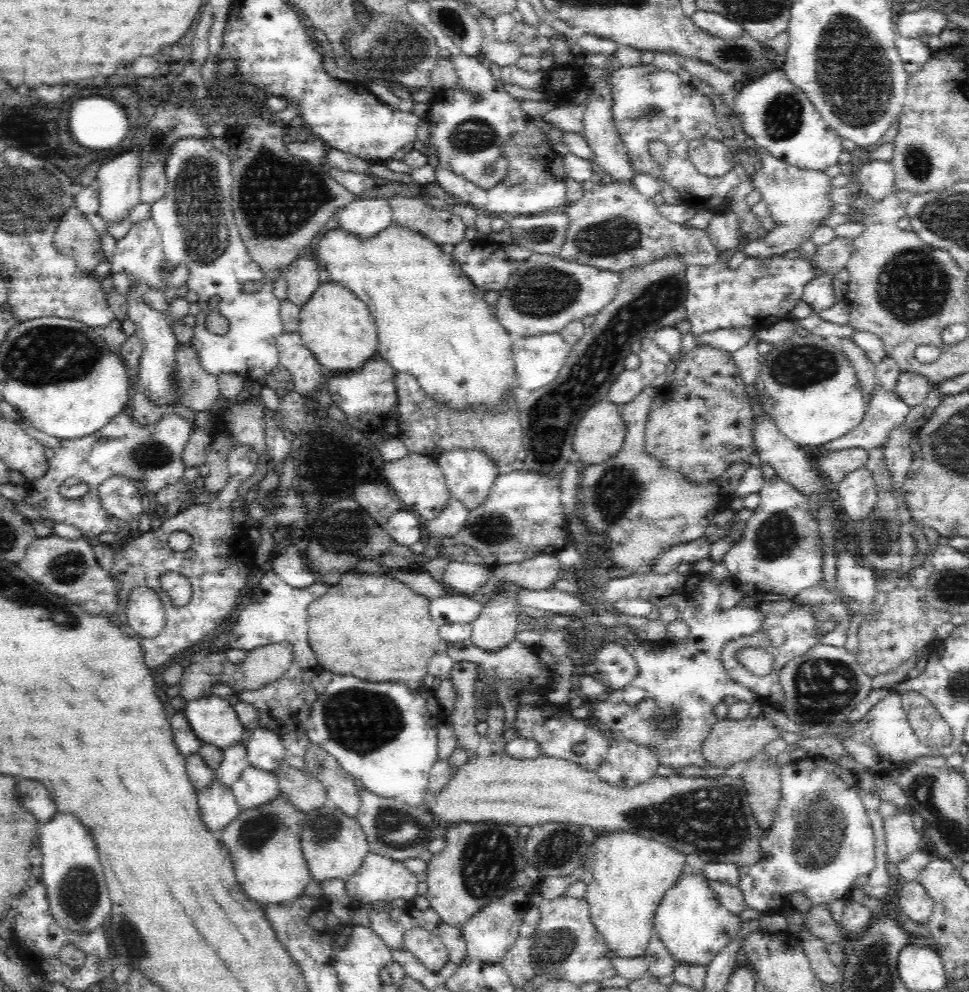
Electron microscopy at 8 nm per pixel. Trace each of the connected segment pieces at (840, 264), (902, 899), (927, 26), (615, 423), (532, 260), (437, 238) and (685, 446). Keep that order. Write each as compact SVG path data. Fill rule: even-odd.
M835 237L828 244L817 246L813 260L810 263L820 272L828 271L828 273L834 273L835 275L847 267L852 252L852 239Z
M917 880L900 882L900 893L898 894L901 912L904 912L910 920L927 924L933 910L933 900L930 898L924 886Z
M928 7L918 12L905 12L896 17L896 28L901 36L916 38L927 34L939 35L948 24L948 17L941 11Z
M596 402L582 415L573 436L573 450L580 456L580 465L599 465L614 458L626 431L619 405Z
M532 253L526 260L515 262L509 282L499 290L494 314L511 336L529 338L540 334L560 333L570 322L581 321L586 316L596 316L614 300L621 276L608 270L599 270L581 263L566 261L558 255Z
M396 194L389 198L389 204L394 224L418 232L436 246L456 247L466 240L467 228L463 220L453 213L434 210L422 196L404 198Z
M698 345L691 352L682 353L680 358L675 359L674 371L666 375L666 380L663 386L658 389L653 402L652 410L650 410L645 422L645 434L644 434L644 451L650 457L660 462L662 467L670 469L672 471L678 470L678 473L682 476L686 476L686 479L697 486L706 486L706 484L712 484L712 482L718 482L727 468L730 468L736 463L747 463L751 454L755 453L755 440L753 437L755 431L755 417L754 411L752 411L752 404L750 403L750 396L746 391L746 385L743 383L741 377L740 367L734 362L734 354L712 347L710 345Z

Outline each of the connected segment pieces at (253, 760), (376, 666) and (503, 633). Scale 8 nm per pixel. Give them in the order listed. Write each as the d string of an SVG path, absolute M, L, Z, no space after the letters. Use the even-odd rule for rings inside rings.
M261 727L251 732L246 751L250 766L262 770L274 770L285 758L285 747L280 735Z
M354 570L344 573L336 584L327 588L307 610L309 643L319 666L333 676L354 674L358 678L370 678L370 682L404 682L412 689L422 686L428 663L440 650L439 644L442 642L440 626L429 613L431 599L390 576L374 576Z
M510 580L498 582L499 590L482 599L482 610L471 622L470 644L484 650L500 650L516 638L523 611L519 585Z

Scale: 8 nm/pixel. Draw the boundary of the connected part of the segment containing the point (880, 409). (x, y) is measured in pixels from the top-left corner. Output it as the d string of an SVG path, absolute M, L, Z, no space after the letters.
M878 385L872 393L860 424L842 438L837 438L820 448L825 452L878 449L889 439L895 428L905 424L911 409L895 392L886 392Z

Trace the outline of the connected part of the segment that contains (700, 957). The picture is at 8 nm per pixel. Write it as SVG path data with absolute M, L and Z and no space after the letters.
M701 870L695 873L684 872L670 890L663 894L652 918L653 935L665 946L675 964L683 966L704 966L740 933L742 921L718 902L708 879Z

